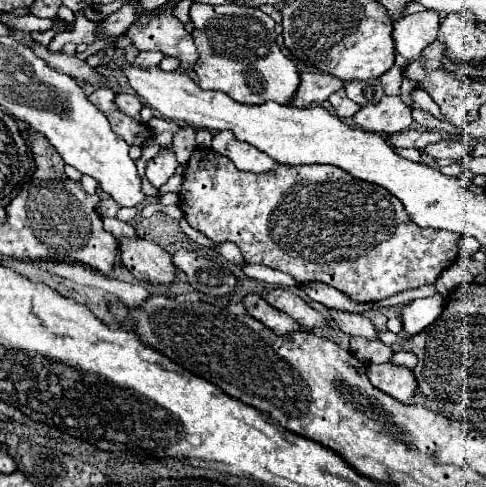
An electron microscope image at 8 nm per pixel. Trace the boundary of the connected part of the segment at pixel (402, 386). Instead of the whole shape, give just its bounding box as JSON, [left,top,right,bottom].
[366,363,418,403]

